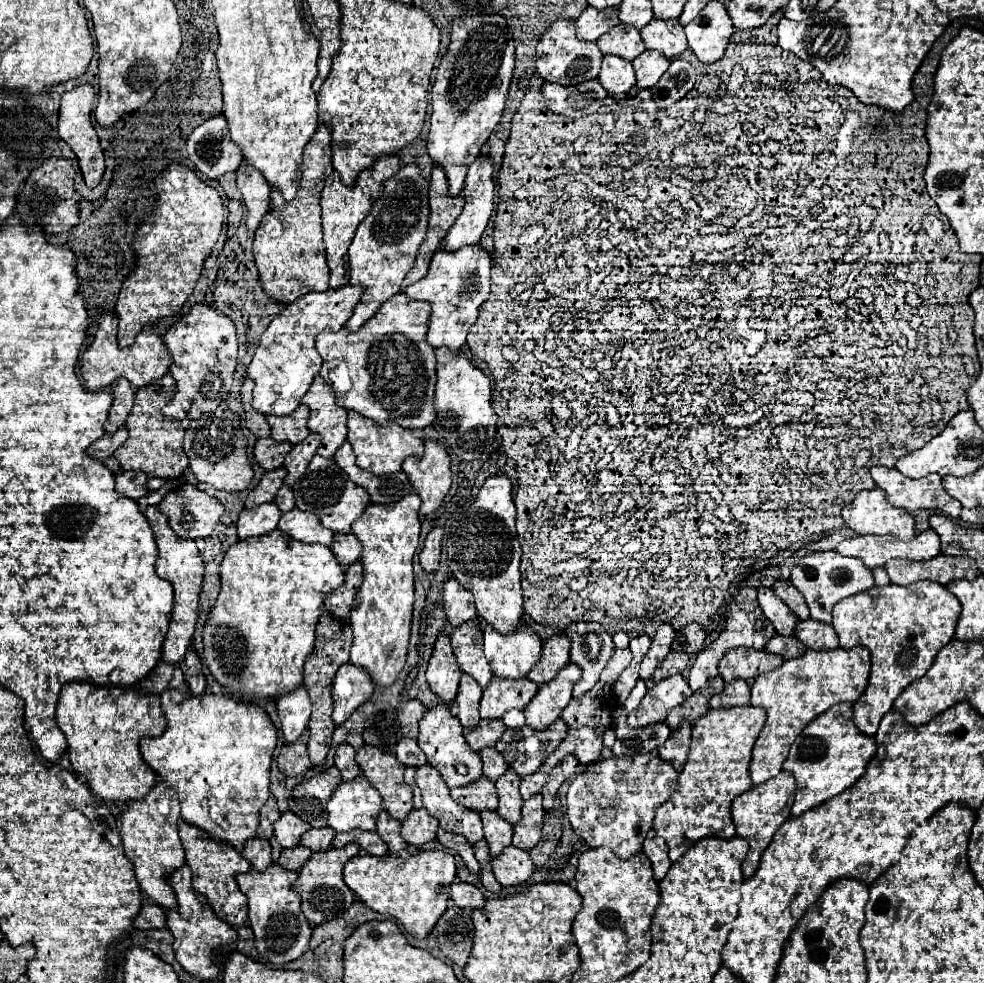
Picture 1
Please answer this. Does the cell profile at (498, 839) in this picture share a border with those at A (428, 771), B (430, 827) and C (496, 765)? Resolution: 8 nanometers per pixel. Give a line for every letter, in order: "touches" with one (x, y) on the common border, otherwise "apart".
A: touches (482, 825)
B: apart
C: apart

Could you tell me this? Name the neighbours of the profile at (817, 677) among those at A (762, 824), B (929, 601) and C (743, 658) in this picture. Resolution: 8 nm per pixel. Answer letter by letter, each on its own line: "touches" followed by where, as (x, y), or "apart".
A: touches (767, 779)
B: touches (869, 669)
C: touches (757, 675)

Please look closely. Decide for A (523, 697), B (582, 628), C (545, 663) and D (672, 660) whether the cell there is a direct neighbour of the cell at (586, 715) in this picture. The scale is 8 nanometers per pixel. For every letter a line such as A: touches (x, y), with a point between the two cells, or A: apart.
A: apart
B: touches (599, 676)
C: apart
D: apart

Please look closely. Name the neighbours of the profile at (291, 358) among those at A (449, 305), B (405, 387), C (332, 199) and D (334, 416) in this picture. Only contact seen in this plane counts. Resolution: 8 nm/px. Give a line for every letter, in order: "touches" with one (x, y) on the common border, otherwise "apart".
A: apart
B: touches (316, 346)
C: touches (339, 287)
D: touches (308, 388)

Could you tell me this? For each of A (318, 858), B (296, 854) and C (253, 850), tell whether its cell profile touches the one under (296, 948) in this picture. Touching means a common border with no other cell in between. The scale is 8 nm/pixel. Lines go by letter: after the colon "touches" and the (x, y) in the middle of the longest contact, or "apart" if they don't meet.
A: touches (299, 900)
B: touches (285, 867)
C: touches (264, 870)

